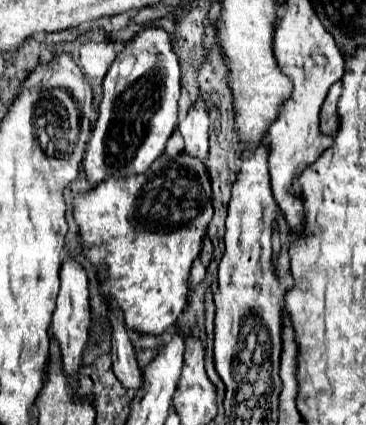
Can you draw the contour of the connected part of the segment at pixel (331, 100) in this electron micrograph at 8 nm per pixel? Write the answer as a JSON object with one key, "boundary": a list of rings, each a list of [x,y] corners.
{"boundary":[[[335,82],[321,108],[321,130],[325,130],[327,134],[335,134],[341,124],[341,118],[337,114],[337,98],[341,96],[341,90],[343,90],[341,82]]]}

